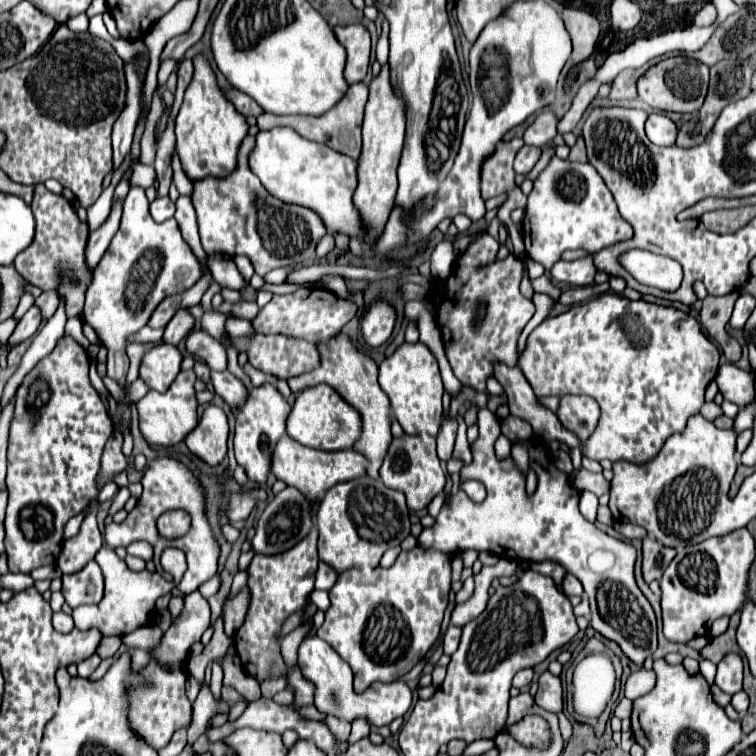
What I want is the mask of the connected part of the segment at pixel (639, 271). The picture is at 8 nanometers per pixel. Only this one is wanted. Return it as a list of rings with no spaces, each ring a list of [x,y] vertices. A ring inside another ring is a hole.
[[[645,249],[630,250],[620,256],[619,262],[633,273],[639,283],[659,287],[663,291],[675,291],[683,279],[683,271],[677,261]]]

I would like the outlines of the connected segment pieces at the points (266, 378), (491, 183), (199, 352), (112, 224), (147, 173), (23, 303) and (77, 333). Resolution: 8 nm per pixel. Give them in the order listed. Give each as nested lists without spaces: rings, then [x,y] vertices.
[[[247,363],[243,369],[245,369],[245,373],[251,377],[251,383],[253,383],[255,387],[261,387],[261,385],[265,385],[265,383],[271,383],[271,385],[277,383],[277,377],[275,377],[275,375],[265,373],[265,371],[259,371],[259,369],[255,369],[251,363]]]
[[[513,139],[497,145],[497,153],[485,161],[483,177],[481,177],[481,195],[483,199],[491,199],[497,195],[507,195],[517,187],[513,159],[517,151],[523,147],[523,139]]]
[[[193,331],[187,337],[187,349],[199,359],[203,359],[211,367],[211,371],[227,371],[225,347],[205,331]]]
[[[115,203],[115,207],[111,209],[109,219],[97,231],[91,233],[87,249],[85,249],[87,265],[91,265],[91,271],[97,267],[103,253],[107,251],[107,247],[109,247],[109,243],[113,239],[113,233],[117,233],[117,229],[119,229],[119,221],[121,221],[121,203]]]
[[[133,165],[129,185],[131,187],[139,185],[139,187],[147,189],[149,185],[153,185],[153,179],[155,179],[155,169],[151,165]]]
[[[29,293],[23,294],[23,297],[21,297],[19,305],[14,313],[14,317],[17,321],[19,321],[21,317],[23,317],[23,315],[29,310],[29,308],[33,306],[35,301],[34,299],[35,298]]]
[[[80,317],[67,319],[65,325],[65,334],[71,335],[84,349],[88,349],[90,342],[83,334],[83,322]]]

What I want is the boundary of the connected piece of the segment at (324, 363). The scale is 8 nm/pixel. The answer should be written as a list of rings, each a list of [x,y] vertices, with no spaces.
[[[339,333],[333,339],[319,341],[317,343],[317,351],[319,351],[319,365],[313,371],[307,371],[303,375],[291,377],[289,379],[289,387],[291,387],[293,393],[299,393],[299,391],[303,391],[307,387],[313,387],[313,385],[319,385],[319,383],[327,383],[337,393],[341,393],[345,397],[345,401],[349,401],[349,405],[359,409],[359,413],[363,417],[363,429],[361,429],[361,437],[357,439],[357,443],[353,447],[357,451],[361,451],[365,457],[369,457],[367,475],[377,479],[381,461],[385,457],[385,449],[389,447],[389,441],[391,441],[389,397],[383,393],[383,389],[377,383],[377,365],[367,353],[359,351],[353,345],[353,341],[349,339],[349,335],[345,335],[345,333]]]

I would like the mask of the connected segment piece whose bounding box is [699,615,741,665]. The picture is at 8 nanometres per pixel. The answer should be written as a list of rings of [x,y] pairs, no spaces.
[[[733,615],[731,623],[729,623],[729,629],[727,629],[723,635],[715,637],[709,645],[705,645],[705,647],[699,651],[701,657],[705,657],[705,659],[709,659],[711,663],[717,665],[717,661],[721,661],[727,653],[741,653],[741,651],[737,649],[737,641],[735,641],[735,629],[737,629],[737,625],[739,625],[739,617]]]

